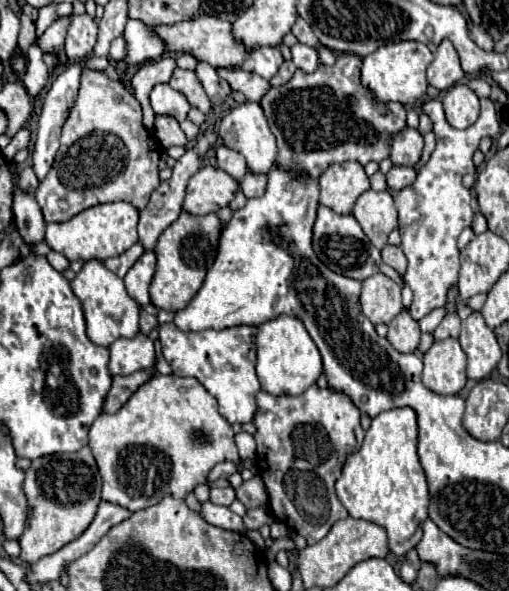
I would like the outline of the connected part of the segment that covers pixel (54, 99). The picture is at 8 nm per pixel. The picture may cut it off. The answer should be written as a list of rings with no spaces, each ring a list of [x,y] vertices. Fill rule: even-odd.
[[[67,64],[63,66],[57,74],[55,80],[51,82],[49,92],[45,94],[43,100],[43,112],[39,118],[39,128],[37,128],[37,142],[31,154],[31,162],[33,162],[33,170],[37,174],[39,180],[43,180],[55,160],[55,154],[59,150],[59,136],[61,136],[61,128],[67,120],[67,112],[71,110],[71,104],[75,104],[75,96],[79,92],[79,76],[81,76],[81,64]]]

